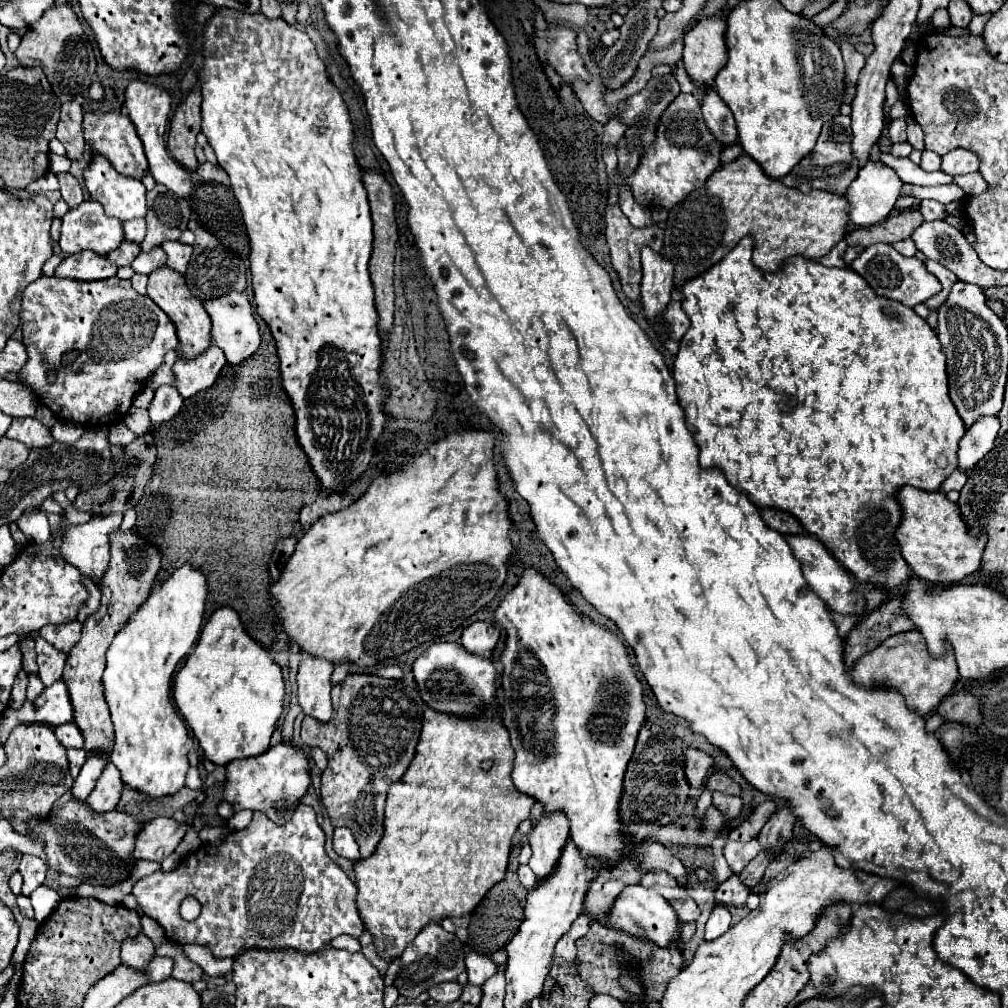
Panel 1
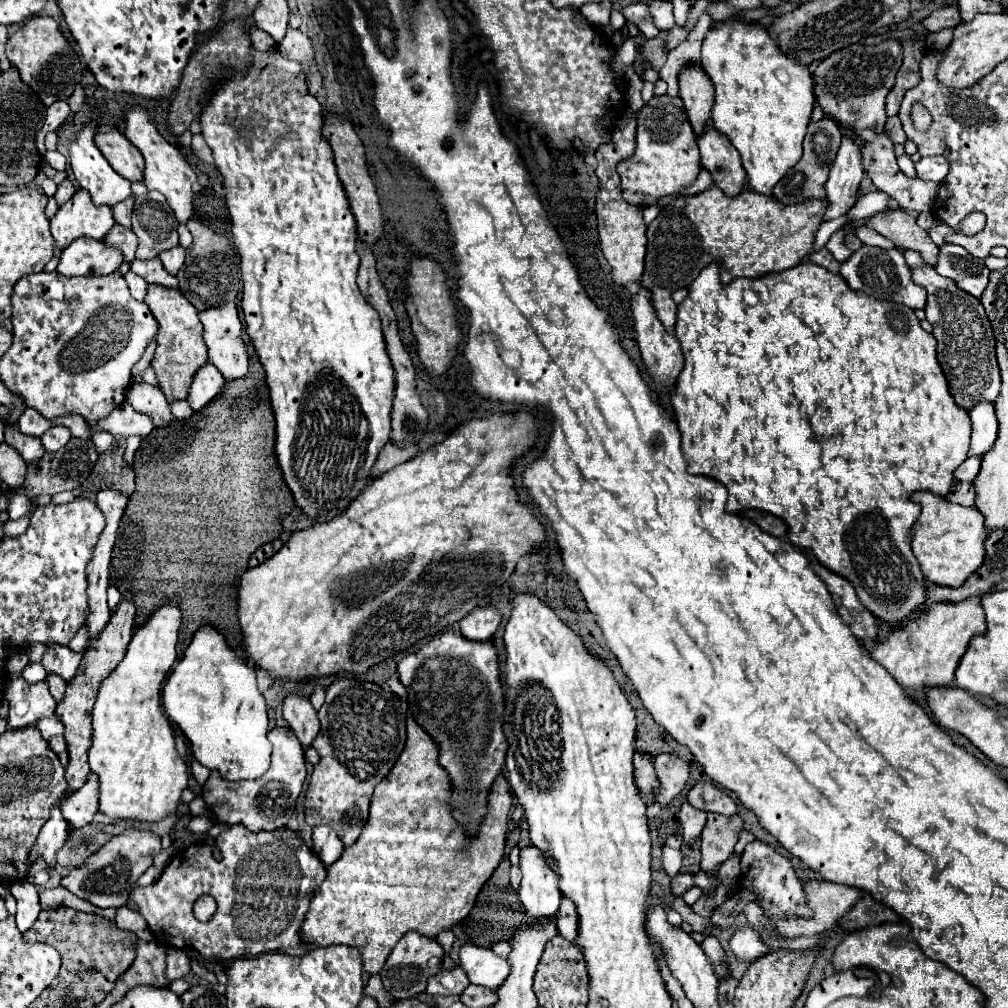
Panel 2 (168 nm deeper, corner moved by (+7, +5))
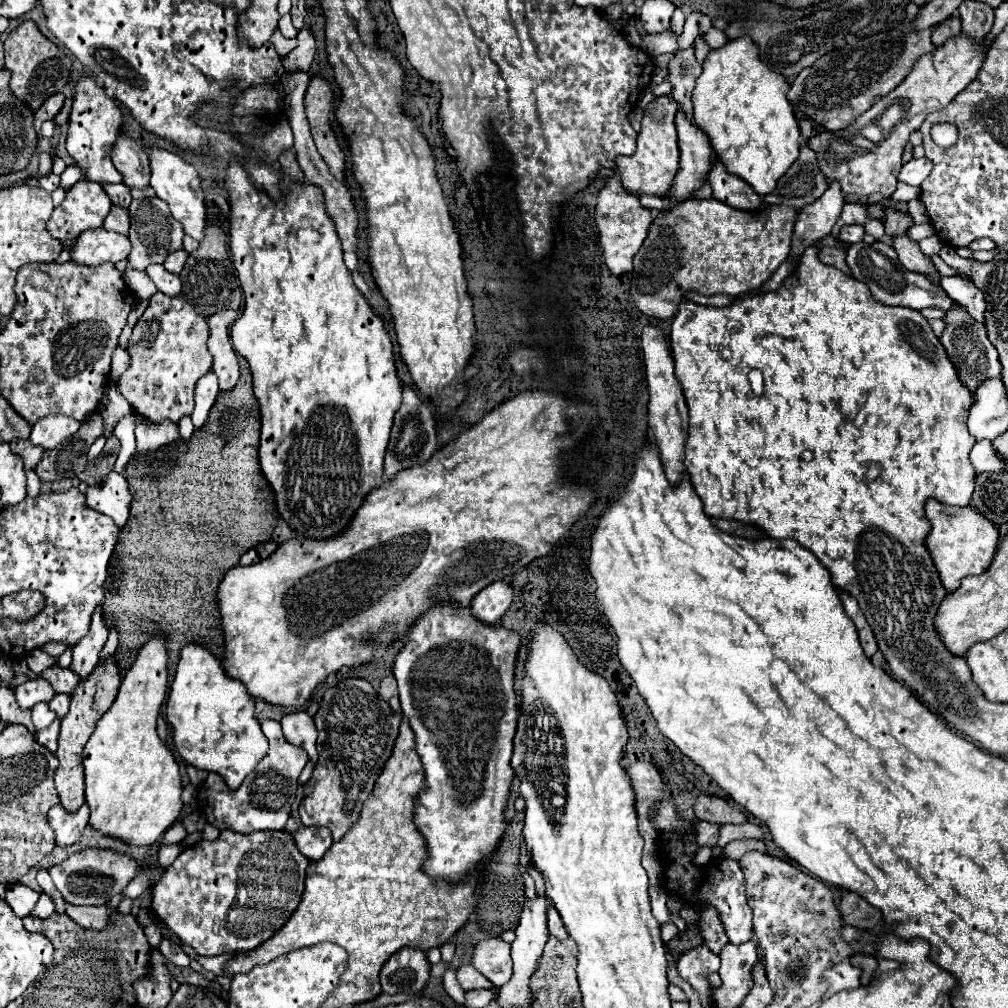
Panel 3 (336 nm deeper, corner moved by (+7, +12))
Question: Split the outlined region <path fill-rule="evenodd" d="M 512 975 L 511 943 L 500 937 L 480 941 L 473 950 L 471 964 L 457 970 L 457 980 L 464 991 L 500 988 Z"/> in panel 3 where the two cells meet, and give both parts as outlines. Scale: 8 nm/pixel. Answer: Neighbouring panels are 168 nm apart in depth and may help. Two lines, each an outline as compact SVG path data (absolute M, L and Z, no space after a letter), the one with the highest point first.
M500 937L480 941L473 950L471 965L489 979L493 987L500 988L513 975L511 943Z
M465 964L457 970L457 980L464 991L474 989L493 989L492 982L486 979L482 973L478 972L471 964Z

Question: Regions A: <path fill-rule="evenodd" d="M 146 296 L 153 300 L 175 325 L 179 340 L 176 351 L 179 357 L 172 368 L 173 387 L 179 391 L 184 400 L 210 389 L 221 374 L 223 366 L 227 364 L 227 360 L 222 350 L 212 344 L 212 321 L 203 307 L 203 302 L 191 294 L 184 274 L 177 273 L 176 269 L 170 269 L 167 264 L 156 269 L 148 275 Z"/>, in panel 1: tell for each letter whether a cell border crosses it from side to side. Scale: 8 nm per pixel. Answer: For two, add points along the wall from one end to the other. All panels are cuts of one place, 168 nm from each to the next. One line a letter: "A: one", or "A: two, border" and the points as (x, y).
A: two, border (212, 344), (200, 355), (192, 358), (179, 357)

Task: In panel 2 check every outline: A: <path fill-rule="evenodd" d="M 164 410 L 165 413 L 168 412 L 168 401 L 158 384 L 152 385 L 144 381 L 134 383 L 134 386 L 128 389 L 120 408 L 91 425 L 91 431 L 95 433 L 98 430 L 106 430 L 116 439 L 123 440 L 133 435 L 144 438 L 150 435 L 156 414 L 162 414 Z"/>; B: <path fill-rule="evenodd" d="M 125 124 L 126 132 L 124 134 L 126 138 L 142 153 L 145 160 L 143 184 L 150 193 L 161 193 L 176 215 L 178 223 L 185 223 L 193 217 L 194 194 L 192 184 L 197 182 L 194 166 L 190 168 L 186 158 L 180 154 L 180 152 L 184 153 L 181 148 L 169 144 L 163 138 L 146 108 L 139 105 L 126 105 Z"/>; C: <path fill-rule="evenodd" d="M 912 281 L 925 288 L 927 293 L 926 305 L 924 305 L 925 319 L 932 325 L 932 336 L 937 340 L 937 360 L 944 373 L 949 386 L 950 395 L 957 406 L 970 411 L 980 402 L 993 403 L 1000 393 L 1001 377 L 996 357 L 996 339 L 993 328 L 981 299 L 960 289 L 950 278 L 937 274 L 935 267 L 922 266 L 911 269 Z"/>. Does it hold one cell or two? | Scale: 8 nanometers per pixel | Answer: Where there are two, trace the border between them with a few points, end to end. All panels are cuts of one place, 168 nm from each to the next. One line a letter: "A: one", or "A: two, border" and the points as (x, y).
A: two, border (125, 401), (137, 411), (148, 413), (155, 418)
B: one
C: one

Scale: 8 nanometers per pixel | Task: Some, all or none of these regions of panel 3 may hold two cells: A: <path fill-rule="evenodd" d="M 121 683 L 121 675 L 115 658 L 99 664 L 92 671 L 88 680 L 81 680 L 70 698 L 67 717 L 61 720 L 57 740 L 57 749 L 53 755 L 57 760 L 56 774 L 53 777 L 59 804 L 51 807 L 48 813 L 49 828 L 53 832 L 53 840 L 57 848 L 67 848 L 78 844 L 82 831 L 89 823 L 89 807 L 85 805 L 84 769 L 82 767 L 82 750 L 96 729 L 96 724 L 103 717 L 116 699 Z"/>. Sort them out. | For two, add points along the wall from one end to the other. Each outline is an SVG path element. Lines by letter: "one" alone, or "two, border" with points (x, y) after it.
A: two, border (59, 803), (69, 812), (78, 810), (84, 803)

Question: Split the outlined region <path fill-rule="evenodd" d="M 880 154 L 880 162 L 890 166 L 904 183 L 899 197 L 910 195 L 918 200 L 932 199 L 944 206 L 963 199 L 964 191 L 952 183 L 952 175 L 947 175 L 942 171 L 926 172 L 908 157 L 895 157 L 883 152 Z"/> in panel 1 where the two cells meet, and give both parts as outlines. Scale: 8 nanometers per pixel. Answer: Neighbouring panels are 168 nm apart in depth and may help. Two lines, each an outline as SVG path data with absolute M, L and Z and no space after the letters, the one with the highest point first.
M880 153L880 162L885 163L897 173L904 184L919 185L924 187L939 186L953 182L953 176L942 171L926 172L920 165L915 165L908 157L895 157L890 153Z
M954 183L937 187L903 184L899 197L909 197L909 195L918 200L932 199L946 206L953 201L961 201L965 194L963 189L958 187L958 185L954 185Z

